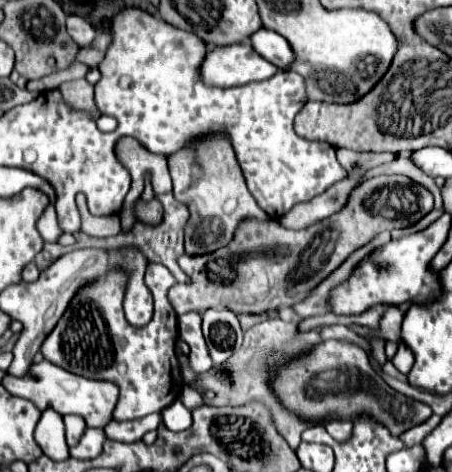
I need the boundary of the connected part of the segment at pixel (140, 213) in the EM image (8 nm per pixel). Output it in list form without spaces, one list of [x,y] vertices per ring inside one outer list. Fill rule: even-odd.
[[[139,201],[133,203],[133,213],[139,221],[147,225],[159,225],[163,221],[163,209],[159,201]]]

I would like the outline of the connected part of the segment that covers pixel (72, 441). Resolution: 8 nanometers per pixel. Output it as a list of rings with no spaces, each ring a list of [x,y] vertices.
[[[65,415],[63,416],[63,421],[65,421],[65,435],[67,435],[67,445],[73,447],[77,445],[77,441],[81,439],[81,435],[85,433],[87,425],[81,417],[77,415]]]

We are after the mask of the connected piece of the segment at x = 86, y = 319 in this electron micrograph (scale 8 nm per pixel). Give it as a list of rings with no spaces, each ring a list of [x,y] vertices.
[[[147,265],[145,285],[153,293],[155,313],[153,319],[139,329],[131,327],[123,317],[125,275],[121,271],[113,271],[97,283],[83,287],[45,339],[41,347],[43,357],[69,373],[115,383],[119,387],[119,399],[113,419],[117,421],[139,419],[163,411],[179,397],[183,385],[176,356],[178,316],[167,301],[167,289],[175,283],[175,277],[163,265]]]

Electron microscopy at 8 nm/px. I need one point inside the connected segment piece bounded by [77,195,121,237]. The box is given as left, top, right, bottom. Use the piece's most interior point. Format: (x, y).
(97, 226)

